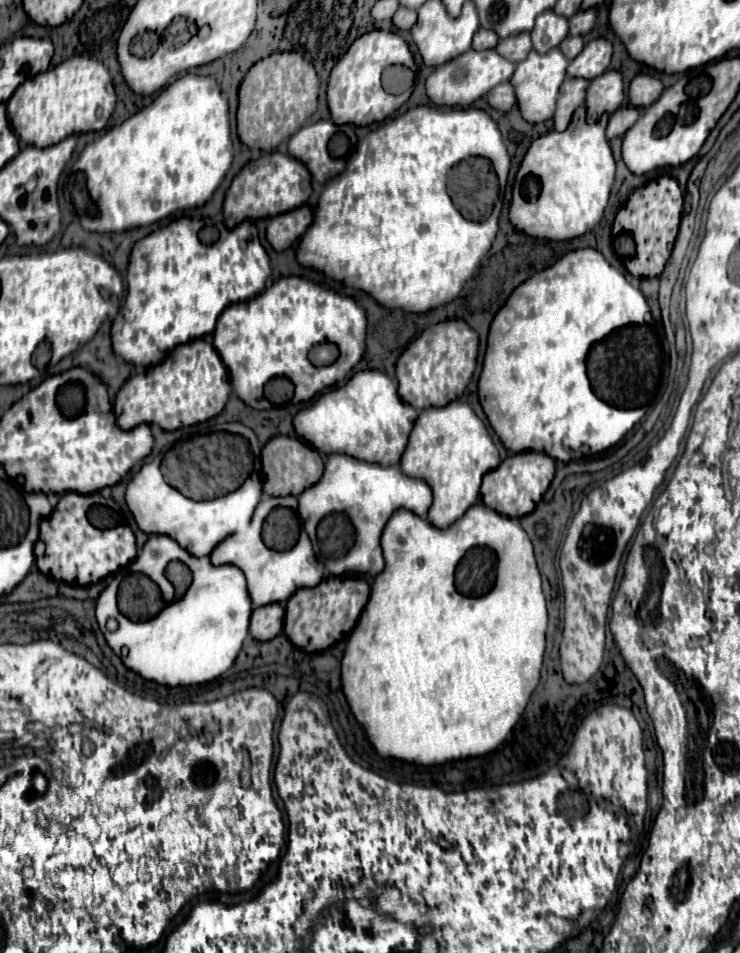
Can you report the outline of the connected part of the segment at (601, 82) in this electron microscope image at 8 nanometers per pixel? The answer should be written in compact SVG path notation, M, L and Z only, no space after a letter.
M616 70L604 72L604 76L598 76L588 86L588 120L596 122L600 114L614 112L624 100L624 82L622 74Z

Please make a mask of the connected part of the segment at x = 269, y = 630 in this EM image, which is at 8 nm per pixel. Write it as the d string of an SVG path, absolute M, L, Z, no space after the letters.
M266 604L258 606L252 612L252 622L250 622L250 634L260 640L272 640L282 632L284 626L284 608L280 604Z

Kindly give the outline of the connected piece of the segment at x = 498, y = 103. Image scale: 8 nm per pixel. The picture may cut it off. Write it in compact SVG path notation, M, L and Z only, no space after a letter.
M504 82L492 88L492 92L488 92L488 104L500 112L508 112L516 104L516 94L512 84Z

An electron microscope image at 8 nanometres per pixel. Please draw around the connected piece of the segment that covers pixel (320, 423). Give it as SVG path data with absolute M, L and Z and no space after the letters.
M362 370L342 388L324 392L312 406L300 410L294 416L294 428L300 438L322 454L342 452L364 462L398 466L416 416L418 412L400 400L398 388L388 374L380 370Z

